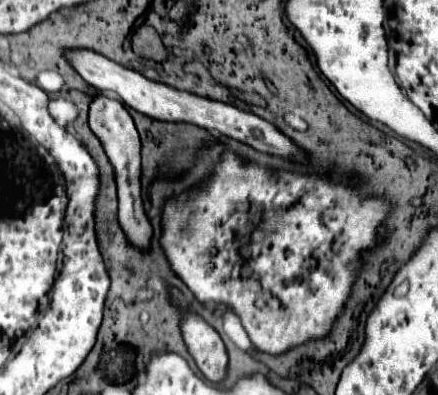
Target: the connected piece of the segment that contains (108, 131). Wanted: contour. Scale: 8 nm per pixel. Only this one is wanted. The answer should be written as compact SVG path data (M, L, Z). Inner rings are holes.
M98 93L90 105L90 129L102 141L104 151L116 173L120 225L124 225L124 231L128 233L128 237L132 237L134 245L148 245L148 241L152 239L152 225L144 213L142 199L140 199L140 137L138 137L136 125L122 101L110 99L108 95Z

